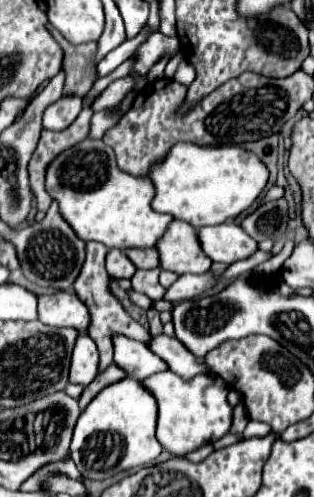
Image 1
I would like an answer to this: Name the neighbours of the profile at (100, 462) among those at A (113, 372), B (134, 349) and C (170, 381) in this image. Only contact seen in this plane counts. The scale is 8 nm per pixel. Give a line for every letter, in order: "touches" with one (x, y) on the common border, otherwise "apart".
A: touches (102, 389)
B: touches (133, 378)
C: touches (156, 415)

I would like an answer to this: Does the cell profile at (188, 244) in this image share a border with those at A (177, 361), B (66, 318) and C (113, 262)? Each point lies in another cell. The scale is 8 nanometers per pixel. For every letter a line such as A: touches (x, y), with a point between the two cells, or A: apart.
A: apart
B: apart
C: apart

